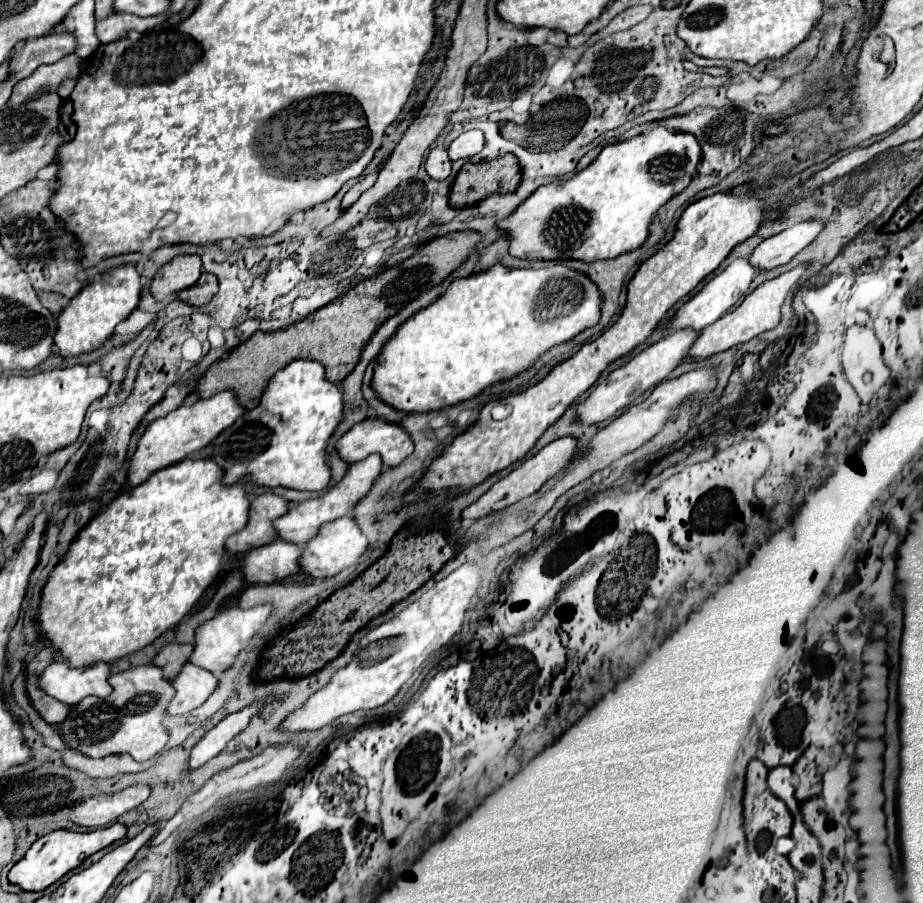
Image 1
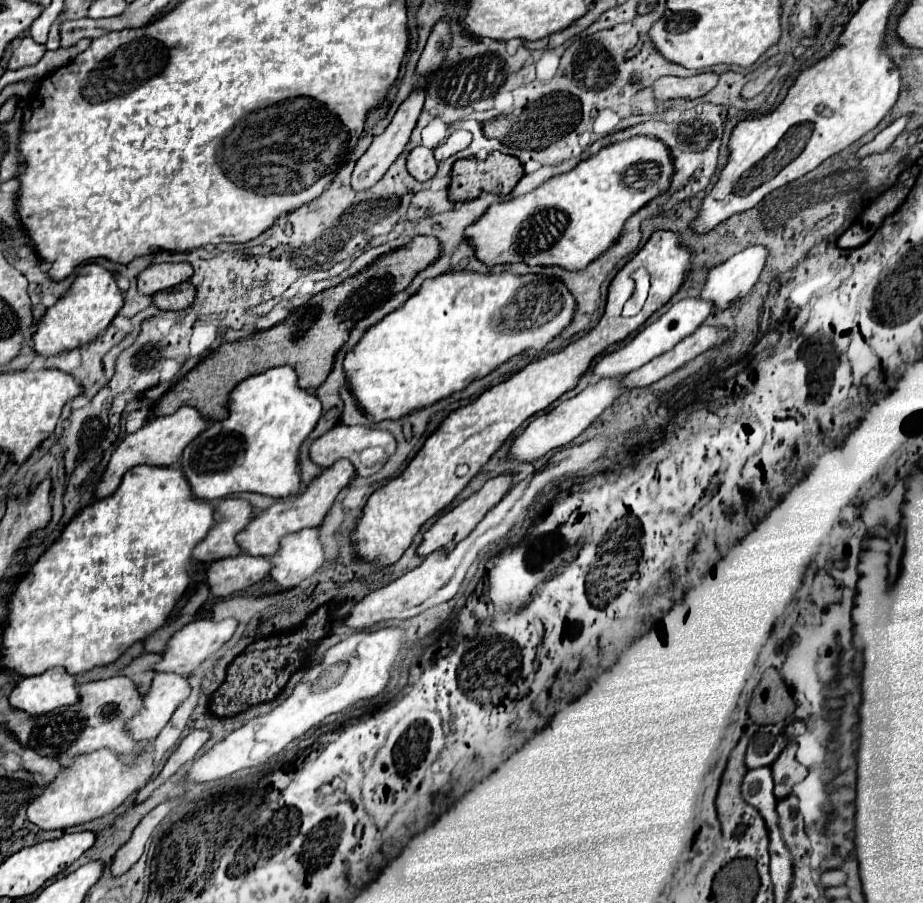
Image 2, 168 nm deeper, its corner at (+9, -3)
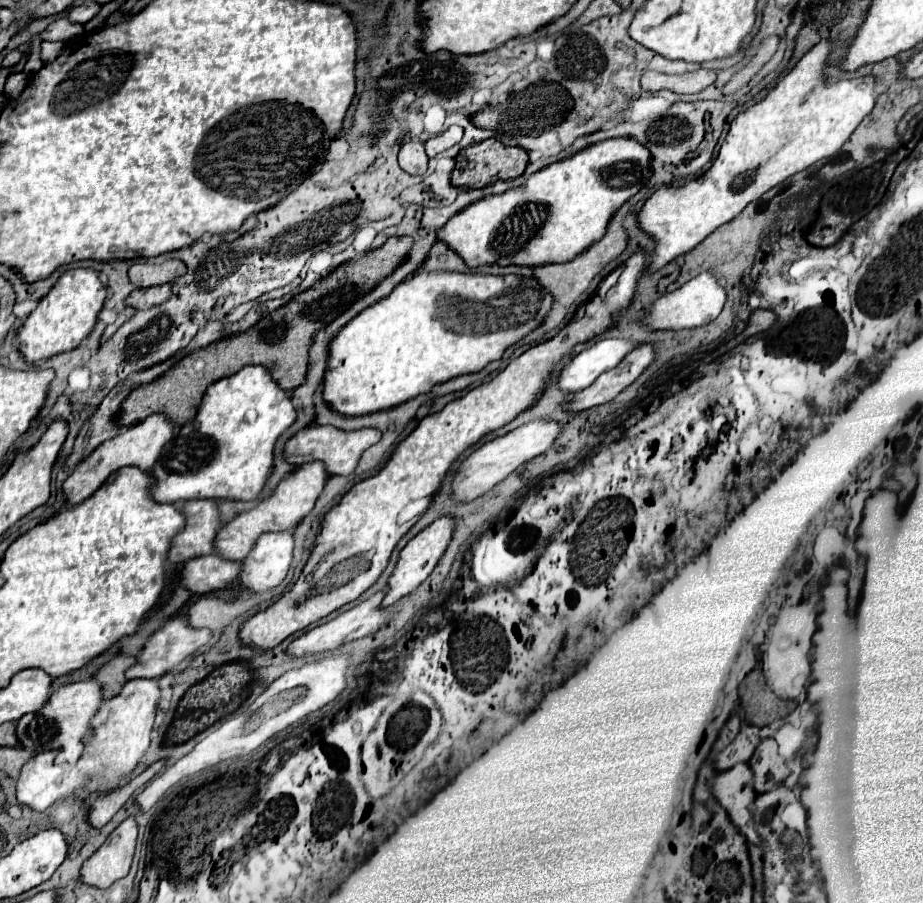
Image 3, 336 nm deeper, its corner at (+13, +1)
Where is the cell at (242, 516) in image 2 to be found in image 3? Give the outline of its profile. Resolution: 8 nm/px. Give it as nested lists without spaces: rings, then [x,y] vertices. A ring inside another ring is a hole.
[[[213,499],[183,501],[183,505],[179,503],[179,511],[185,517],[185,529],[173,537],[167,559],[185,563],[193,557],[213,553],[213,539],[219,527],[217,503]]]

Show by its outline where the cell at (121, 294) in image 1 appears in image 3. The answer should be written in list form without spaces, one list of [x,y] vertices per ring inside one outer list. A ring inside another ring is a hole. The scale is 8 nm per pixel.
[[[69,269],[59,281],[51,287],[51,291],[39,301],[39,305],[25,319],[17,339],[19,353],[27,363],[37,363],[41,359],[49,359],[53,355],[73,351],[79,343],[91,333],[97,313],[101,311],[107,297],[107,289],[99,281],[99,273],[93,269]]]

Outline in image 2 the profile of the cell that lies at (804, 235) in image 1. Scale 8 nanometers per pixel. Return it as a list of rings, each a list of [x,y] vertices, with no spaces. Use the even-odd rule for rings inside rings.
[[[753,245],[739,251],[709,273],[701,297],[711,299],[715,309],[729,307],[753,289],[769,255],[771,251],[763,245]]]

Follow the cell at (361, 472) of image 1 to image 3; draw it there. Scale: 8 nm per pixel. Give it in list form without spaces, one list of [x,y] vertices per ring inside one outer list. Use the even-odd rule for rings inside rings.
[[[307,463],[301,467],[295,467],[289,475],[283,477],[283,481],[279,481],[279,485],[275,487],[275,491],[265,497],[261,503],[257,503],[253,509],[239,513],[235,519],[231,519],[229,523],[225,523],[221,527],[221,531],[215,537],[215,551],[227,559],[227,561],[243,561],[243,557],[249,555],[255,539],[259,539],[259,535],[263,533],[279,533],[279,531],[293,531],[299,521],[315,507],[317,497],[321,495],[325,483],[327,483],[329,475],[325,471],[323,463]]]

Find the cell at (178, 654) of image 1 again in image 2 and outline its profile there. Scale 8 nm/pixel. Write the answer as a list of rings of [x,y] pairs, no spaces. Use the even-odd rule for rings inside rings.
[[[143,653],[137,659],[133,659],[121,673],[131,677],[135,681],[135,685],[141,689],[141,693],[147,693],[151,689],[153,675],[157,673],[153,667],[155,667],[155,663],[161,661],[161,657],[163,655],[159,655],[159,653]]]

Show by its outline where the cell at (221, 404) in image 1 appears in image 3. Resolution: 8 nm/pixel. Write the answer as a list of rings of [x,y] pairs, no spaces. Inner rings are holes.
[[[157,413],[157,415],[151,415],[147,417],[145,421],[129,427],[125,433],[101,443],[89,457],[85,457],[77,467],[75,471],[67,477],[67,481],[63,483],[63,495],[65,495],[65,501],[67,501],[67,507],[71,505],[77,505],[81,501],[85,501],[91,493],[97,491],[97,487],[101,487],[101,483],[109,477],[109,473],[121,469],[121,467],[127,467],[127,465],[133,465],[133,467],[139,467],[143,471],[151,471],[155,461],[159,459],[161,455],[161,449],[163,445],[173,437],[173,423]]]

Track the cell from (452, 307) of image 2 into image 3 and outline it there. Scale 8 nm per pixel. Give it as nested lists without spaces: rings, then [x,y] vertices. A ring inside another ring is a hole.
[[[419,271],[401,281],[391,295],[365,307],[329,341],[323,399],[333,411],[347,417],[361,417],[397,407],[411,397],[429,391],[437,383],[445,383],[457,375],[481,371],[487,363],[501,359],[509,345],[517,343],[543,323],[551,303],[551,295],[547,295],[547,291],[543,291],[533,277]]]

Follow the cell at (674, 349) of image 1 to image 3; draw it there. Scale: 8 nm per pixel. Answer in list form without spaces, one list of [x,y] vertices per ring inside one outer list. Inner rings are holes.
[[[533,421],[527,423],[503,437],[497,437],[489,443],[485,443],[483,447],[479,447],[477,451],[473,451],[455,471],[453,481],[451,481],[451,495],[455,501],[459,503],[469,503],[481,495],[485,495],[487,491],[491,491],[499,481],[503,481],[509,473],[513,473],[519,465],[531,461],[533,457],[541,455],[547,447],[551,447],[551,443],[555,441],[555,437],[559,435],[561,425],[555,421]]]

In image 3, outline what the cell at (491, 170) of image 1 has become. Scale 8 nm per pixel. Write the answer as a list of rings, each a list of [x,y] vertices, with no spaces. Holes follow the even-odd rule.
[[[487,139],[487,141],[481,141],[481,143],[475,143],[467,149],[461,149],[459,155],[457,155],[457,165],[453,169],[453,179],[451,183],[455,187],[485,187],[485,185],[491,185],[499,179],[515,179],[519,177],[525,167],[527,167],[527,151],[523,147],[507,147],[503,143],[499,143],[497,139]]]

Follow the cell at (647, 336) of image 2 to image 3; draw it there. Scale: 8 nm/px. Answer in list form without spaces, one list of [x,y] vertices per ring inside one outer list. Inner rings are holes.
[[[603,339],[585,347],[565,363],[559,373],[557,387],[561,391],[581,391],[589,387],[603,371],[615,367],[635,347],[637,343],[629,343],[623,339]]]

